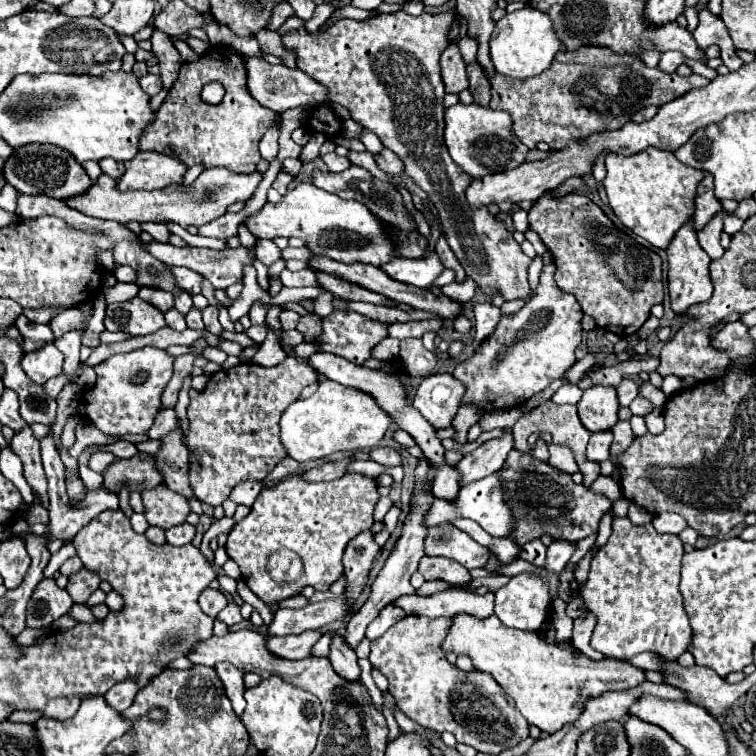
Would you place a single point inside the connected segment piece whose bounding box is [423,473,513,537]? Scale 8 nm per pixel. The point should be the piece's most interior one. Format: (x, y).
(482, 501)

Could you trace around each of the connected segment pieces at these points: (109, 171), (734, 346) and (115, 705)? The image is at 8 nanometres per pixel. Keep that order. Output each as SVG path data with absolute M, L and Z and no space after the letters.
M101 159L101 161L99 161L99 167L101 167L101 171L103 171L105 175L109 175L109 177L113 177L113 179L121 177L123 171L125 171L123 163L113 161L113 159Z
M733 321L733 323L727 323L725 327L721 327L713 335L713 347L727 351L731 355L733 363L739 357L745 357L753 351L753 343L747 335L747 327L743 327L743 323L739 323L739 321Z
M123 681L123 683L117 683L111 691L107 691L105 701L107 701L107 705L111 709L121 713L121 711L125 711L133 703L133 697L135 697L137 691L139 691L139 687L135 687L135 683Z

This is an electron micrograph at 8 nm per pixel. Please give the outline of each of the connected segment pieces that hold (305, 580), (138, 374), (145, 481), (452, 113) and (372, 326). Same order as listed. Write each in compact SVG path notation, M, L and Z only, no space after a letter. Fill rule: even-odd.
M345 473L341 479L325 481L325 483L307 483L307 481L299 479L297 475L287 477L285 481L279 481L277 485L263 489L253 503L251 513L245 519L241 519L239 523L235 523L235 527L231 529L227 543L225 543L227 555L233 561L237 561L247 587L265 603L279 603L287 597L293 597L293 595L301 593L301 589L305 585L311 585L315 591L327 591L343 575L341 557L343 557L347 541L355 533L361 531L361 527L363 527L361 519L367 519L367 527L371 527L375 523L373 521L373 509L375 509L377 501L379 501L379 495L377 495L375 479L359 475L359 473ZM279 549L291 549L301 557L303 567L305 567L301 579L297 579L293 583L277 583L269 575L267 561Z
M143 347L131 353L119 353L107 361L95 365L97 383L85 389L81 407L89 423L93 423L105 435L127 435L127 433L147 433L153 425L155 415L161 409L161 395L173 375L173 357L163 349Z
M139 451L131 459L117 459L109 465L109 469L103 473L105 487L109 491L119 491L123 483L129 485L131 491L145 491L153 489L163 483L163 473L155 467L155 459L149 453Z
M457 103L445 111L445 145L449 149L451 159L461 167L463 173L471 177L495 175L501 171L509 171L525 163L527 147L515 139L511 131L511 117L505 111L495 111L491 107L479 105L463 105Z
M333 311L323 319L323 333L319 337L321 351L345 357L361 365L369 351L387 337L387 325L371 321L359 313Z

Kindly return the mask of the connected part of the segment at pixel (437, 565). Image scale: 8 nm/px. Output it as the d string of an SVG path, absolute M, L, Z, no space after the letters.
M423 557L419 561L419 573L425 577L425 581L443 579L453 585L467 585L471 581L469 571L447 557Z

